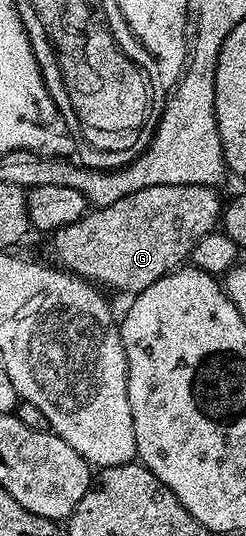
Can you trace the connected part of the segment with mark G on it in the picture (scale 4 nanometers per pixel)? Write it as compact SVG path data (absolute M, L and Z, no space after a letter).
M193 184L190 186L146 186L146 190L137 190L135 194L130 194L126 198L118 198L118 202L110 202L110 206L92 208L88 215L81 218L78 222L51 233L52 256L57 260L53 261L63 271L71 272L73 276L78 276L82 280L95 282L105 289L117 288L120 292L128 292L127 294L135 294L146 290L146 286L154 286L154 282L158 282L158 278L162 278L167 272L172 272L176 268L181 267L191 257L194 246L198 246L198 242L202 238L206 238L206 234L217 231L218 225L222 220L222 199L220 200L220 196L216 192L219 191L213 186L194 186Z

